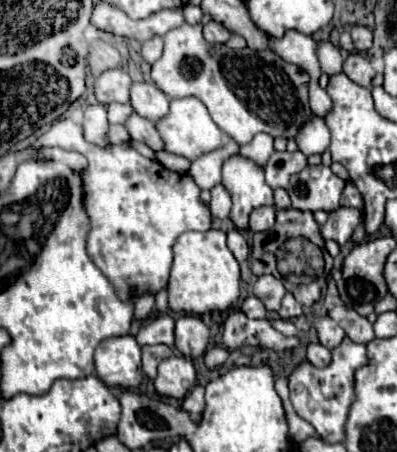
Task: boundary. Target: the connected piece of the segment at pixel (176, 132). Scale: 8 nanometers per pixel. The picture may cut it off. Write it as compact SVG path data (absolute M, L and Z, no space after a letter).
M187 96L187 98L173 98L169 104L169 112L167 116L163 116L157 124L155 124L157 132L163 138L165 150L185 156L189 160L197 160L199 156L217 150L219 146L223 146L223 132L217 128L217 124L213 124L205 104L201 104L201 100L197 100L195 96Z

